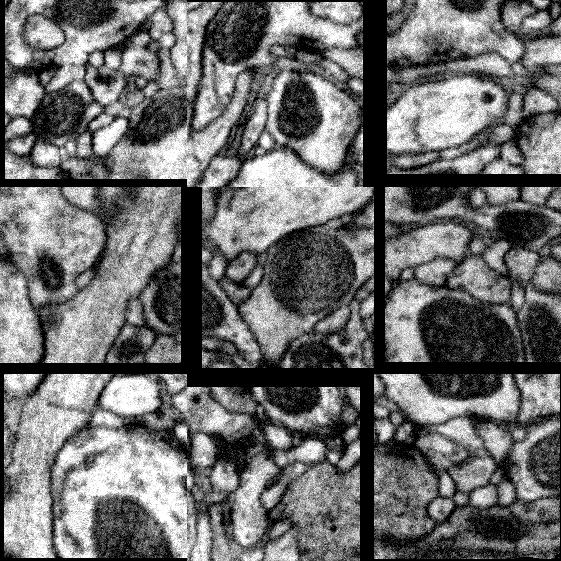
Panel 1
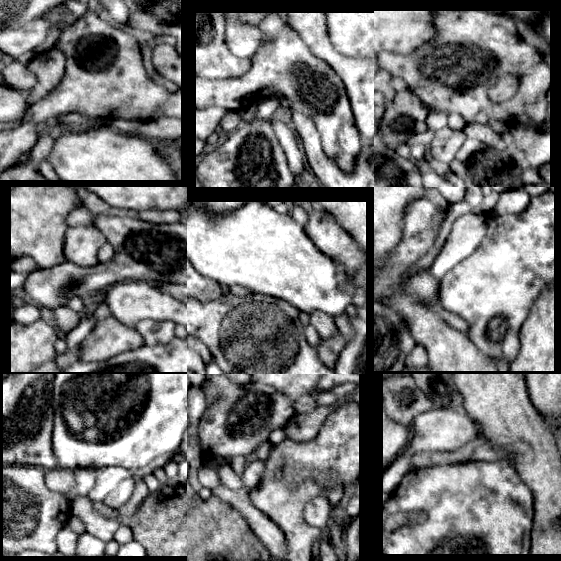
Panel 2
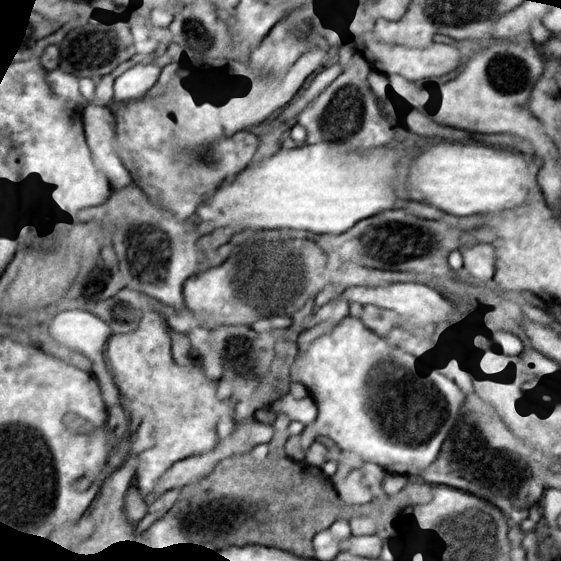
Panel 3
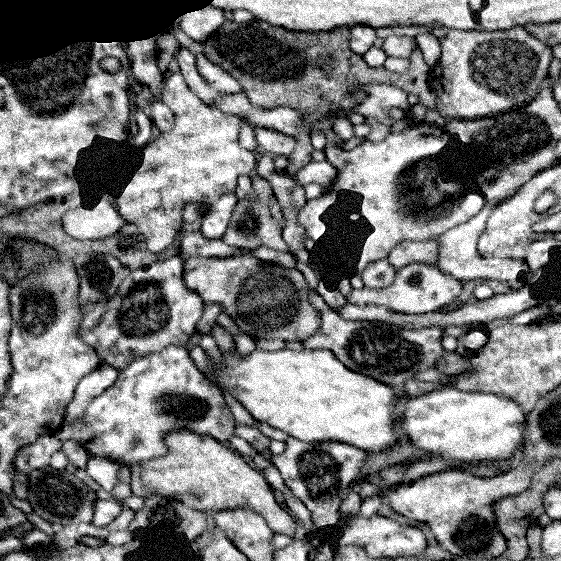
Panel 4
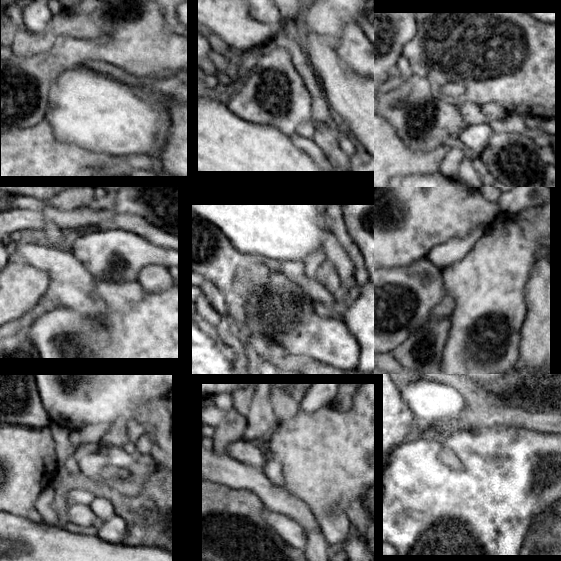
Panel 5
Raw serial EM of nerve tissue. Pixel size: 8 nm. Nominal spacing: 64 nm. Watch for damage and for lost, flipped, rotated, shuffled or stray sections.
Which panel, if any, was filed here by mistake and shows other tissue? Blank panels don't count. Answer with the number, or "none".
none

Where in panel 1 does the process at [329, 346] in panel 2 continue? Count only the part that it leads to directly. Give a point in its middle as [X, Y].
[238, 293]

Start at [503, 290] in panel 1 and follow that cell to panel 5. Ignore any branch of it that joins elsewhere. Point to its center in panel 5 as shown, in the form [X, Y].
[122, 297]

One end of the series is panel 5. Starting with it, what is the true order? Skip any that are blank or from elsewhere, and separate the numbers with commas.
5, 4, 3, 2, 1

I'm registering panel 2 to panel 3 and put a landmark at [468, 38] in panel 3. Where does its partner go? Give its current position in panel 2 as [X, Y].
[144, 31]

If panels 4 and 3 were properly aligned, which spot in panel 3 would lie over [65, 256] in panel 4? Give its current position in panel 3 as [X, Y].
[61, 290]

